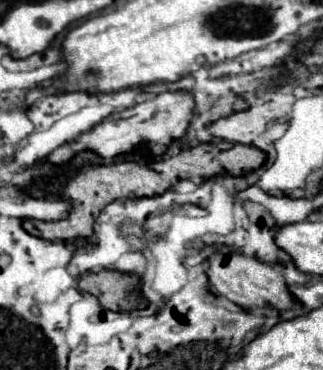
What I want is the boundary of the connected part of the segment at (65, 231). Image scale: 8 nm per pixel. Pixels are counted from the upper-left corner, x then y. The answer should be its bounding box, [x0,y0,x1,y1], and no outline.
[23,142,267,240]

